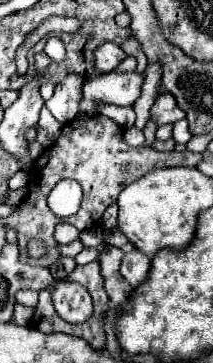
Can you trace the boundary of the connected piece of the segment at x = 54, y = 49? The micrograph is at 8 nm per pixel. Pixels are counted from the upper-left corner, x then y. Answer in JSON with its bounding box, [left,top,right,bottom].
[45,38,65,60]

